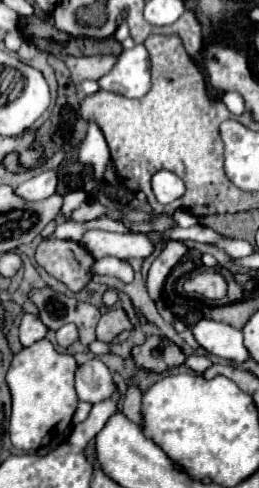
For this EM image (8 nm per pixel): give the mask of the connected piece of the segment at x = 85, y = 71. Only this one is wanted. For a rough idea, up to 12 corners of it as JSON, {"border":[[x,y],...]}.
{"border":[[114,55],[64,57],[72,81],[98,81],[116,63]]}

